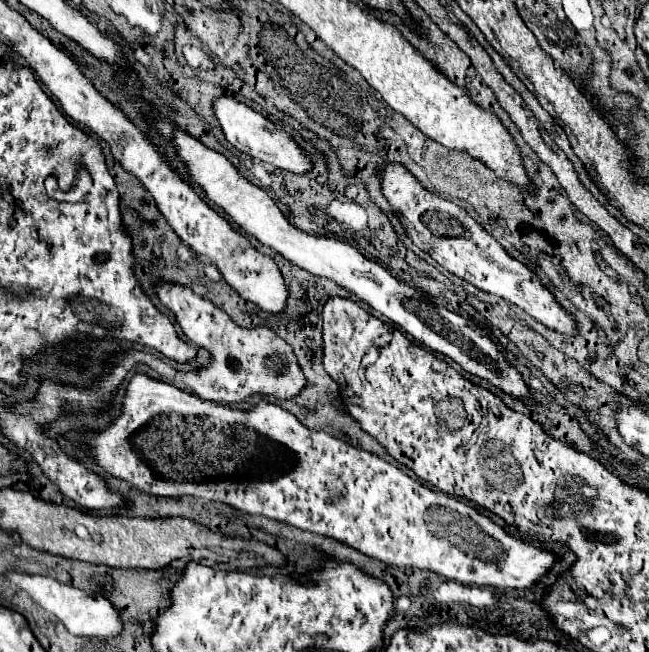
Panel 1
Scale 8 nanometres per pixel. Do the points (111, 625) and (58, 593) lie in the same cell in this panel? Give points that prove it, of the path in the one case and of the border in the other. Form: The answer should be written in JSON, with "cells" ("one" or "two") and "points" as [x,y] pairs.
{"cells":"one","points":[[83,607]]}

